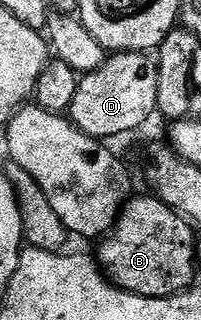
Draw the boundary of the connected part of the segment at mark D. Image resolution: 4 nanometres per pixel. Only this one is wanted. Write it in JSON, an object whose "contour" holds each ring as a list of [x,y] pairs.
{"contour":[[[114,53],[97,70],[84,75],[75,88],[75,100],[67,111],[74,126],[92,138],[105,139],[119,132],[140,131],[157,108],[157,72],[144,53]]]}

